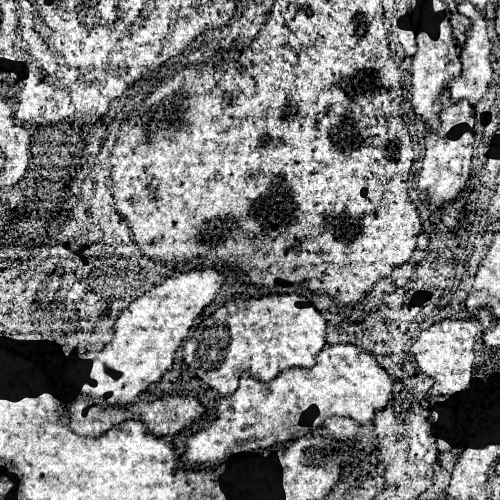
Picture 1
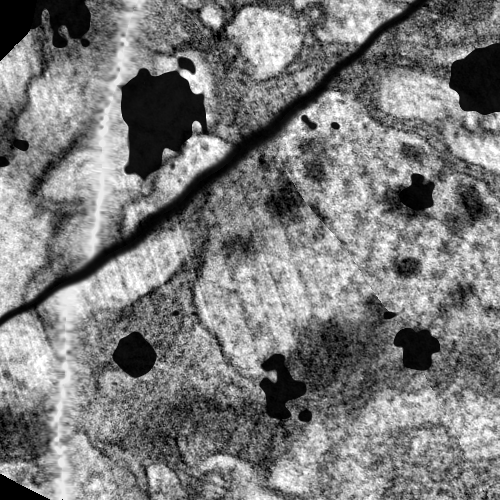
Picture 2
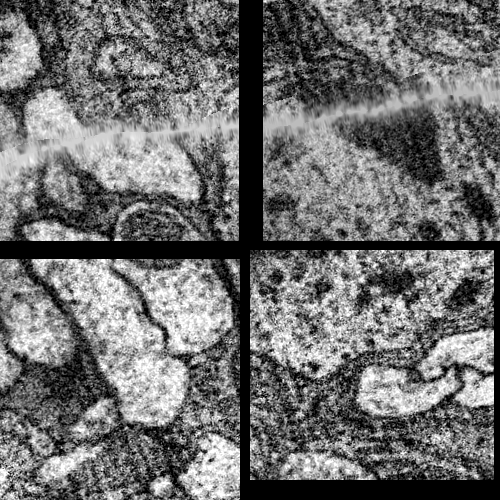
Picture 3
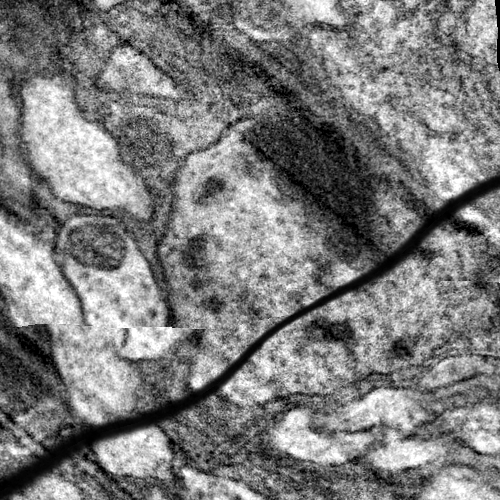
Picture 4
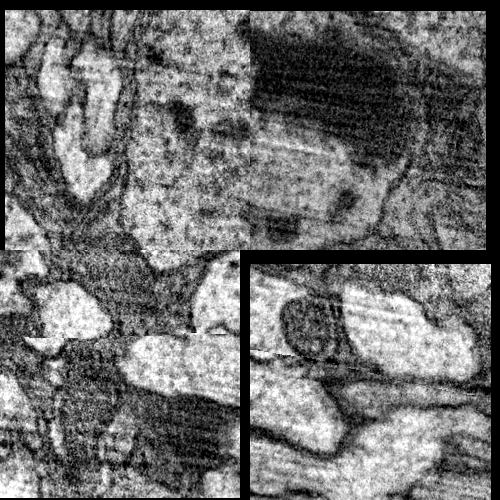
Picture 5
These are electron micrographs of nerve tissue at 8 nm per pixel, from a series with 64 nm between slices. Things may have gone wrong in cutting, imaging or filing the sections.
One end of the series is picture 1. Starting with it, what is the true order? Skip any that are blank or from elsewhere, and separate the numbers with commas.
1, 2, 3, 4, 5

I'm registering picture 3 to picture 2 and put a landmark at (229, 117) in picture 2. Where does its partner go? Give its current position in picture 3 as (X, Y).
(205, 373)

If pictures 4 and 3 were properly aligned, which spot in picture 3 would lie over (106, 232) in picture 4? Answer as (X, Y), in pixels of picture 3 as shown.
(159, 214)

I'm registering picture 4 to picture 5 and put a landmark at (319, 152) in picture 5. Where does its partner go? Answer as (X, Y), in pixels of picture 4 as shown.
(265, 207)

